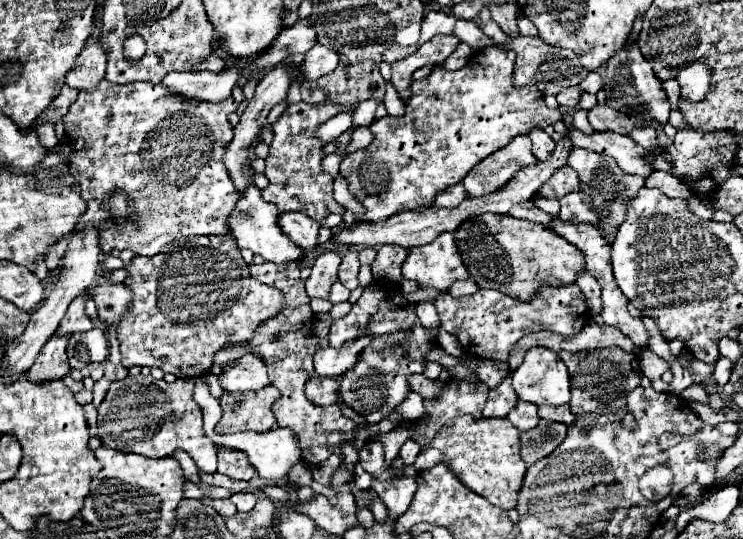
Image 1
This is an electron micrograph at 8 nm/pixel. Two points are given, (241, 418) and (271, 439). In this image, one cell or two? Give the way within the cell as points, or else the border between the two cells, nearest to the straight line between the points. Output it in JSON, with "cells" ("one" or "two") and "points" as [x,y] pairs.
{"cells":"two","points":[[215,431],[219,432],[220,434],[241,431],[266,431],[269,429],[274,429],[276,426]]}

